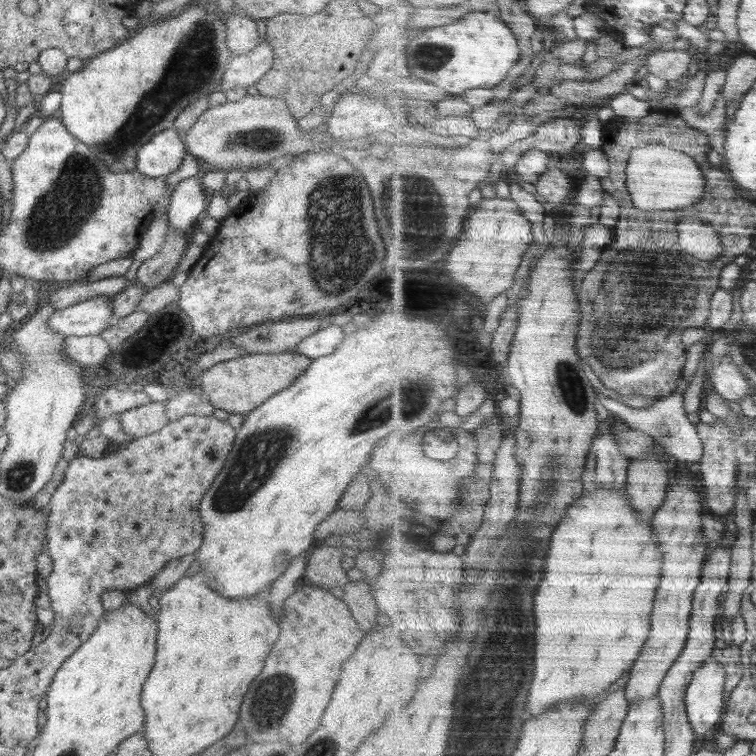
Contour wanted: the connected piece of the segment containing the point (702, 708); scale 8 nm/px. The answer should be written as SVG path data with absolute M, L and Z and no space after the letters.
M714 656L694 673L686 700L689 719L698 738L712 738L712 729L724 714L726 678L726 666Z

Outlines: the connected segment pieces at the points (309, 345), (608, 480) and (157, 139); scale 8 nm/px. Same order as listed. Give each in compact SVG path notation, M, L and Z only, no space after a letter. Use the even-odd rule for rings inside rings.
M324 326L320 332L306 336L297 344L295 349L298 353L308 356L308 358L318 358L332 354L340 342L344 340L344 332L338 326Z
M606 434L595 443L597 455L596 488L625 490L629 477L628 459L621 452L617 434Z
M174 128L164 129L138 149L137 169L152 178L166 177L180 167L186 153L182 135Z

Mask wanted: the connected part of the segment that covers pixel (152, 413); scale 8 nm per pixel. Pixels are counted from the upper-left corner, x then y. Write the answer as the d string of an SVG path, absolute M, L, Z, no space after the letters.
M150 401L148 404L124 411L121 423L124 432L131 438L142 438L158 432L166 423L166 406L161 401Z

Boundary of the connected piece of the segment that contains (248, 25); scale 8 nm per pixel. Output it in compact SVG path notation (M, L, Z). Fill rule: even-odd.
M240 8L236 10L236 14L230 14L226 19L225 26L228 30L226 46L230 48L232 55L246 54L258 46L259 32L254 21Z

